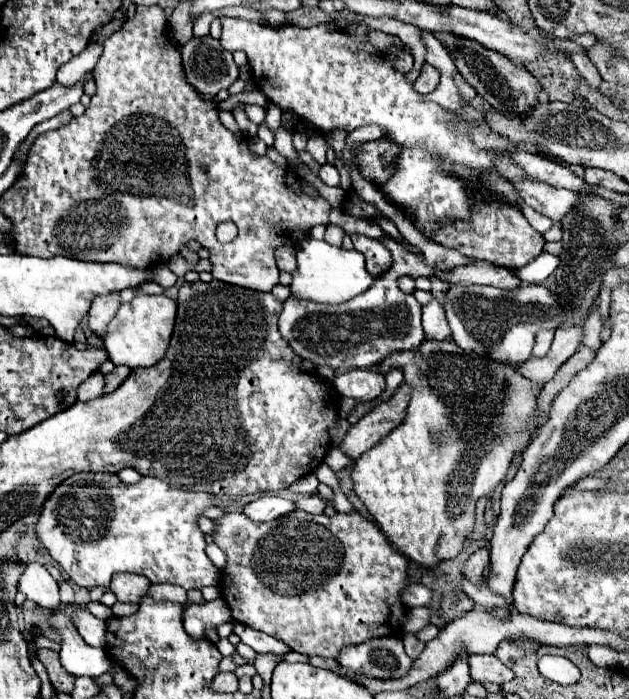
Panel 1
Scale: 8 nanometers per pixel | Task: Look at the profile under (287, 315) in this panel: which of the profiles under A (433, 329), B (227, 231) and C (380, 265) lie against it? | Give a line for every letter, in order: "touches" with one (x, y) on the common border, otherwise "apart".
A: touches (421, 323)
B: apart
C: touches (390, 254)

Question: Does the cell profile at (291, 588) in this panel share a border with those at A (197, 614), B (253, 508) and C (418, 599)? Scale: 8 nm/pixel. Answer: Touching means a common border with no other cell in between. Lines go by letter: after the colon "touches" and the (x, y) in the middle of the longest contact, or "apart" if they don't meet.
A: touches (228, 607)
B: touches (267, 520)
C: touches (401, 599)

